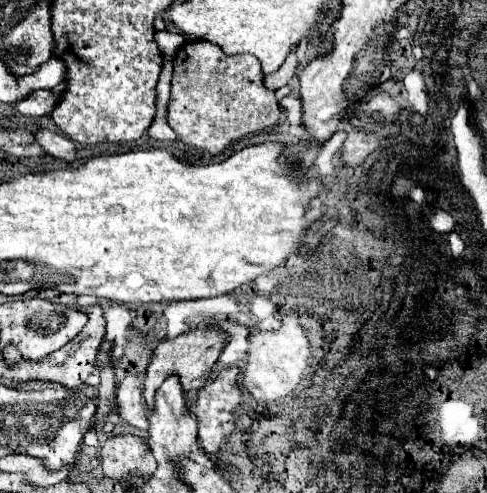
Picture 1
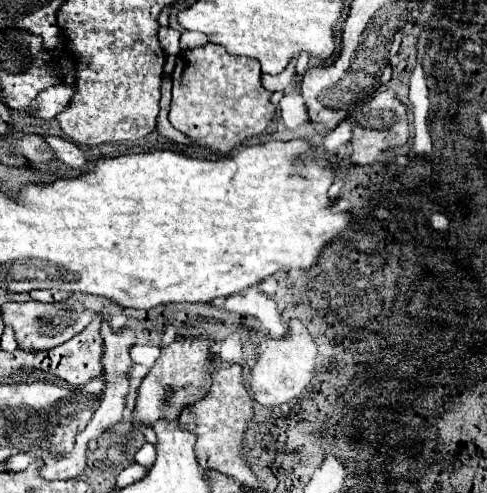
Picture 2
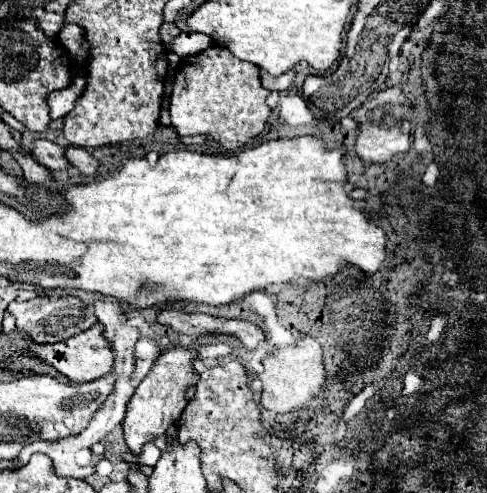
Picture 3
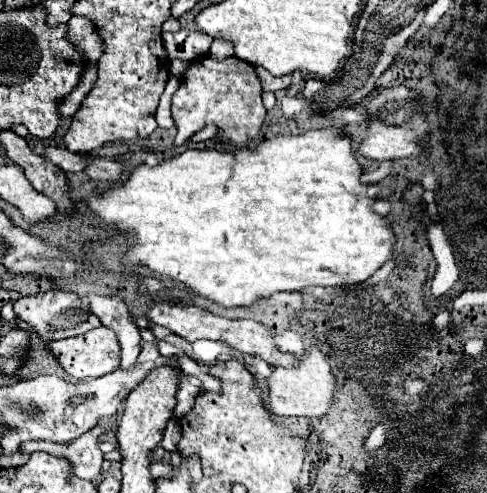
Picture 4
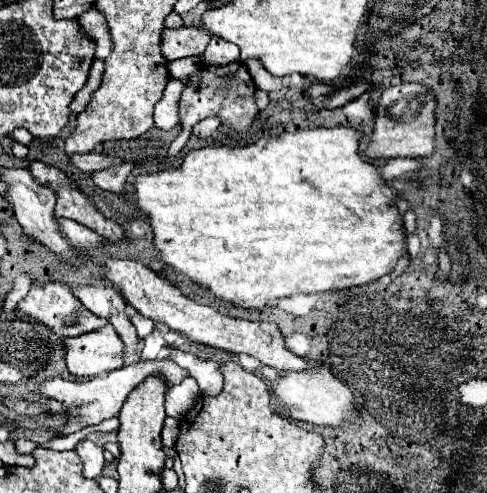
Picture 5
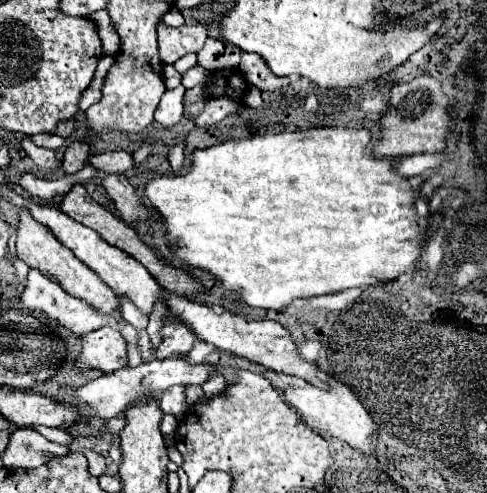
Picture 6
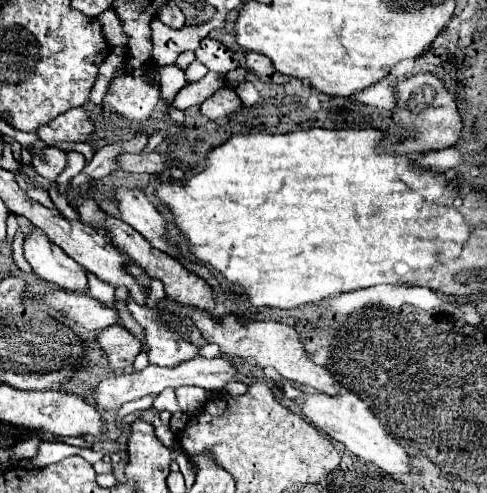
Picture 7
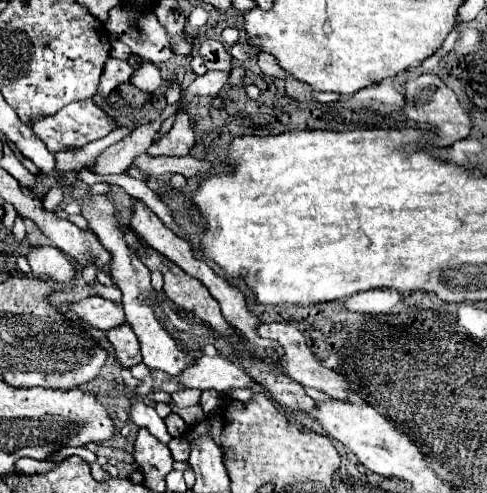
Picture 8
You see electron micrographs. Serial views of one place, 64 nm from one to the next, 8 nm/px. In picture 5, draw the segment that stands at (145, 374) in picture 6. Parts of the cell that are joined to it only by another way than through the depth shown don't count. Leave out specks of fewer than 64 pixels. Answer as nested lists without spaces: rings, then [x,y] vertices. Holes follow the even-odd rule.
[[[152,360],[152,362],[136,362],[136,364],[128,364],[124,368],[118,368],[118,370],[112,370],[112,372],[106,372],[106,374],[100,374],[88,382],[70,382],[70,380],[62,380],[62,378],[52,378],[52,380],[46,380],[40,388],[36,388],[34,392],[40,394],[44,400],[56,400],[60,404],[64,404],[64,408],[68,410],[68,420],[64,422],[62,428],[52,428],[50,432],[30,432],[30,430],[18,430],[18,432],[12,432],[12,438],[18,440],[18,438],[28,438],[28,440],[34,440],[38,442],[40,446],[44,446],[48,440],[56,438],[56,436],[66,436],[66,434],[72,434],[72,432],[78,432],[86,426],[92,426],[92,424],[100,424],[102,420],[106,418],[114,418],[120,414],[120,408],[122,404],[126,402],[128,394],[138,388],[148,376],[160,376],[164,380],[166,386],[174,386],[178,382],[182,382],[184,378],[188,378],[190,374],[180,368],[174,360]]]

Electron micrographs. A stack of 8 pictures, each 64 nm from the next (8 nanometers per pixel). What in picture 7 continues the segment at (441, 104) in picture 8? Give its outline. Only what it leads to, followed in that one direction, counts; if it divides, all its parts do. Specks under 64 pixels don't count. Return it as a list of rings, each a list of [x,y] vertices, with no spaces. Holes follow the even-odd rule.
[[[416,74],[406,78],[404,82],[398,84],[398,106],[394,108],[394,122],[412,128],[416,134],[410,140],[404,140],[400,144],[394,144],[390,152],[396,154],[424,154],[424,152],[434,152],[434,150],[444,150],[452,144],[456,144],[462,136],[462,118],[456,106],[454,96],[442,86],[442,82],[434,74]]]

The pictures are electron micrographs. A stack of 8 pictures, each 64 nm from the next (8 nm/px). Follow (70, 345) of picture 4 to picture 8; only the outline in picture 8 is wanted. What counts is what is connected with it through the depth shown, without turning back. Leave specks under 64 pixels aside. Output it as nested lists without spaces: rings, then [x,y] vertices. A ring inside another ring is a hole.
[[[122,324],[120,328],[112,328],[108,332],[108,340],[112,342],[112,346],[116,350],[116,358],[118,358],[120,366],[132,368],[142,362],[140,342],[138,342],[138,336],[134,334],[130,324]]]

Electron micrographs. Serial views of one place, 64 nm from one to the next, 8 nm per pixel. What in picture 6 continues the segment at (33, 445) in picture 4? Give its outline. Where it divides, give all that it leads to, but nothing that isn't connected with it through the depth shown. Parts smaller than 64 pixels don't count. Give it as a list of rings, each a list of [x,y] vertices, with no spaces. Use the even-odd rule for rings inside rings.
[[[88,450],[86,452],[86,458],[88,458],[88,464],[90,464],[90,472],[94,476],[102,476],[106,472],[106,462],[104,462],[104,456],[100,456],[98,452],[94,450]]]

